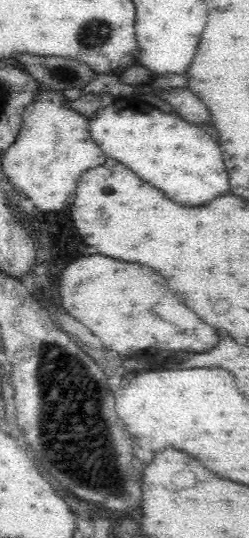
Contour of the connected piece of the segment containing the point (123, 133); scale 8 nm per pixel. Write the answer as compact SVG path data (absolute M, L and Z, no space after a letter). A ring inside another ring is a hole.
M111 104L105 109L100 109L94 118L90 119L91 139L99 144L108 158L116 159L119 163L127 165L133 169L141 179L151 183L153 187L159 187L165 191L169 199L175 199L175 203L183 203L189 207L201 207L219 195L225 195L229 191L229 175L223 165L223 157L219 151L217 141L203 129L199 129L193 123L187 123L179 117L167 115L163 111L153 108L153 115L143 115L139 111L129 111L129 109L118 109Z

